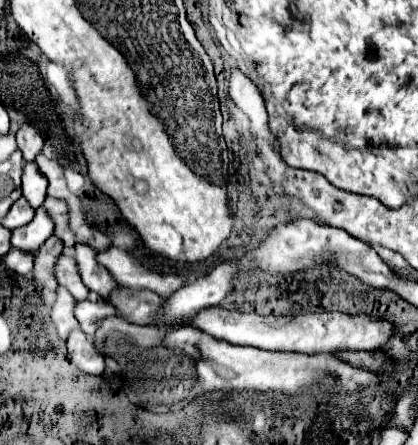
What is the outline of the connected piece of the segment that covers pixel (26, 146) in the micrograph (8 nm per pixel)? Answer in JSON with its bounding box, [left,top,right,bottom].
[16,123,44,161]

